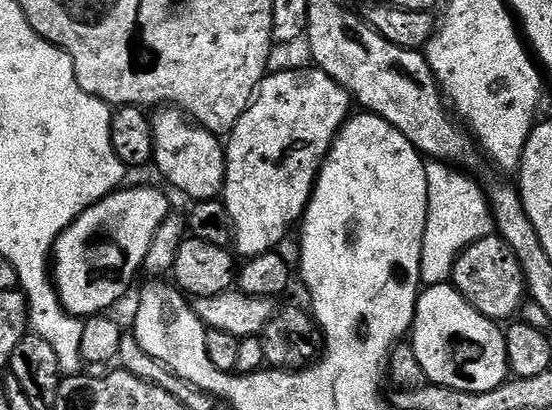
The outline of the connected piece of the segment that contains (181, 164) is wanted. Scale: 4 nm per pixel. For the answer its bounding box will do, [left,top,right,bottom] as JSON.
[150,106,226,201]

